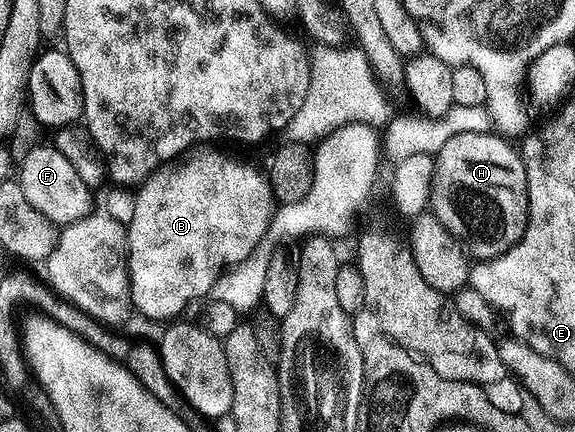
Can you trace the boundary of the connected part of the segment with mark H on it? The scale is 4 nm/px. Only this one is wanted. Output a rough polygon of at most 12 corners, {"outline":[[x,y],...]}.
{"outline":[[490,133],[436,154],[433,215],[478,259],[524,235],[522,154]]}

